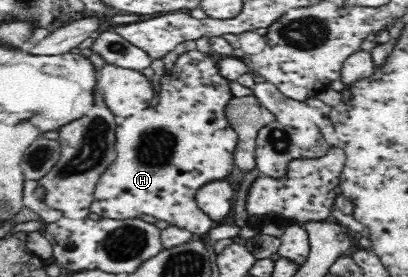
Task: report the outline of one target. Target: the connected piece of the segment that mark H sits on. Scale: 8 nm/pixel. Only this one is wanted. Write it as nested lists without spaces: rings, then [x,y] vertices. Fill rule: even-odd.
[[[196,50],[178,56],[174,68],[160,77],[160,99],[156,107],[118,120],[115,130],[116,159],[99,177],[95,187],[91,213],[113,220],[130,220],[142,215],[153,215],[160,221],[170,221],[171,226],[180,227],[193,234],[210,231],[213,219],[195,201],[196,191],[208,181],[224,179],[235,165],[234,149],[238,142],[224,110],[232,99],[229,81],[219,75],[214,56],[204,56]]]

